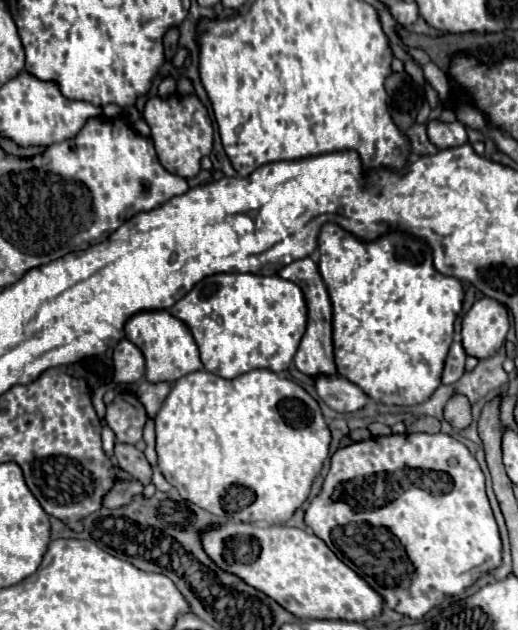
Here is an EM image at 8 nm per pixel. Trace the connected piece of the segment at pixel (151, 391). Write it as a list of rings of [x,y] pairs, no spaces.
[[[148,381],[140,383],[138,397],[150,419],[154,419],[156,413],[160,411],[160,405],[164,403],[164,397],[168,397],[170,387],[172,387],[170,383],[148,383]]]

